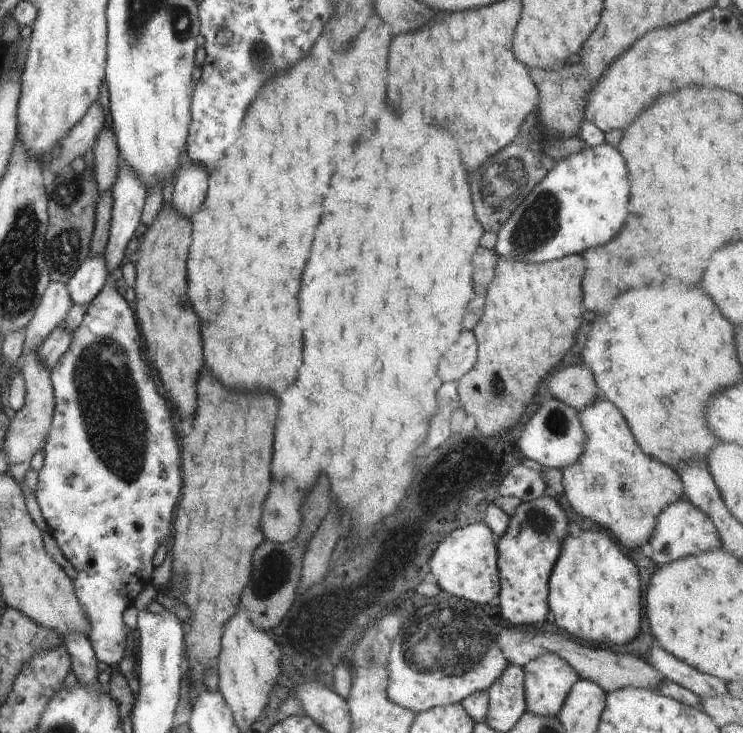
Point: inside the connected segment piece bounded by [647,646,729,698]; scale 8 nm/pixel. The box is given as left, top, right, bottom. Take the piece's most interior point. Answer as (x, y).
(705, 686)

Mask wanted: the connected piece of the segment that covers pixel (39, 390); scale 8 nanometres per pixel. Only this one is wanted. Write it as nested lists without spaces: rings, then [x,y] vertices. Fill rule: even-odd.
[[[32,350],[21,356],[20,363],[22,376],[25,380],[25,402],[24,406],[16,412],[9,424],[9,430],[4,441],[6,461],[8,462],[8,474],[19,485],[25,480],[25,475],[31,469],[30,461],[34,454],[40,452],[46,444],[46,439],[51,428],[52,416],[54,416],[54,393],[50,382],[51,370],[48,370],[38,354]]]

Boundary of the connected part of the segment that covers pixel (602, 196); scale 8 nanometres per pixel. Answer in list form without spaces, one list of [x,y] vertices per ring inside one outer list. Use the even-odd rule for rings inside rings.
[[[608,143],[588,147],[578,154],[558,160],[544,180],[504,221],[497,234],[494,250],[500,256],[546,262],[566,254],[580,254],[586,248],[610,242],[626,220],[626,200],[630,194],[626,162],[620,151]]]

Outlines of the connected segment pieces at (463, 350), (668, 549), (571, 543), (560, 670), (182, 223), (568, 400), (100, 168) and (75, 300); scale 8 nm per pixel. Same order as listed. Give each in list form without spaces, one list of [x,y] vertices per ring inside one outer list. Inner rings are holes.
[[[462,332],[460,338],[448,348],[438,364],[438,378],[443,384],[464,376],[476,364],[476,338],[472,332]]]
[[[682,498],[664,508],[656,518],[656,528],[649,540],[652,546],[652,558],[656,564],[668,564],[669,562],[686,558],[687,556],[698,556],[703,552],[710,552],[721,547],[718,529],[707,514],[694,506],[687,498]]]
[[[581,530],[578,536],[568,535],[568,538],[562,542],[560,556],[558,557],[549,578],[549,609],[554,613],[556,624],[564,630],[564,634],[573,638],[594,641],[596,644],[604,642],[607,645],[613,644],[623,646],[634,640],[634,638],[638,636],[638,632],[640,632],[640,622],[642,622],[642,616],[640,616],[640,614],[642,614],[642,608],[640,608],[640,600],[642,600],[640,588],[642,588],[642,584],[640,584],[640,576],[638,576],[636,564],[632,564],[632,560],[622,552],[618,542],[614,541],[614,539],[612,540],[611,534],[604,530]]]
[[[542,653],[523,666],[526,708],[538,716],[558,716],[570,689],[579,679],[566,660]]]
[[[167,198],[156,222],[147,228],[144,241],[140,244],[133,260],[136,267],[135,275],[135,314],[139,324],[139,331],[144,335],[147,347],[146,359],[150,366],[154,366],[158,378],[181,418],[193,419],[197,404],[198,378],[204,366],[202,358],[202,338],[200,338],[200,320],[190,304],[187,295],[187,260],[191,243],[192,223],[186,216],[178,214]]]
[[[586,364],[558,367],[550,374],[548,391],[549,397],[561,400],[578,412],[600,397],[600,388]]]
[[[105,127],[98,134],[98,142],[94,146],[90,157],[94,163],[94,178],[98,192],[112,192],[112,186],[116,182],[116,175],[120,165],[120,154],[116,146],[114,131]]]
[[[88,256],[80,264],[80,268],[67,282],[68,294],[72,298],[72,304],[76,306],[88,306],[96,296],[108,278],[108,268],[103,256]]]

